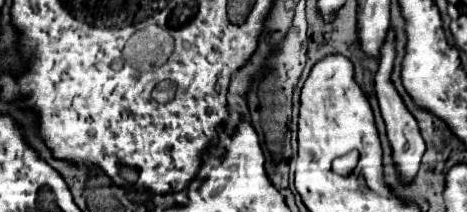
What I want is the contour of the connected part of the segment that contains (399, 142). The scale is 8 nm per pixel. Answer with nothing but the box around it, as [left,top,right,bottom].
[376,29,426,179]

